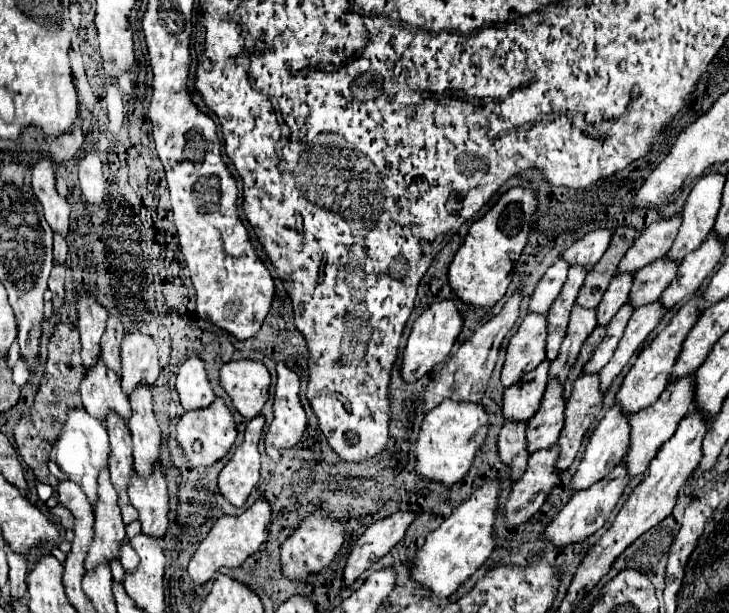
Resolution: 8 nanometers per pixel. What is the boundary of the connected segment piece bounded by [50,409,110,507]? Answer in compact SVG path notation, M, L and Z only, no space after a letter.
M76 409L70 411L68 421L64 425L62 435L58 437L50 459L54 463L60 465L60 469L82 487L82 491L86 493L86 497L90 499L90 505L94 507L94 499L96 499L96 489L98 489L98 471L108 469L106 467L106 459L110 459L110 443L106 439L106 427L90 417L84 409Z

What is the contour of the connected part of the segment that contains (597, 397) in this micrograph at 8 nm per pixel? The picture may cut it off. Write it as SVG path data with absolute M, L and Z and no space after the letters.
M580 375L574 383L574 391L566 403L566 421L560 433L558 443L562 445L558 469L564 471L572 465L584 433L590 429L596 413L600 413L604 401L604 393L600 391L600 379L596 375Z

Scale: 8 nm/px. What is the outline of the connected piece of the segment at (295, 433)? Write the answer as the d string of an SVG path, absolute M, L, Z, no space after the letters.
M282 361L276 367L278 381L276 381L276 397L274 397L274 421L266 431L266 453L278 461L284 449L292 449L306 425L304 405L300 401L300 375L296 375L290 367Z

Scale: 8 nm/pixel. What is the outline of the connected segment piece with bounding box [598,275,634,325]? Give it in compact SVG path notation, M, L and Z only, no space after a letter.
M616 275L604 293L600 305L598 305L598 325L608 325L610 319L618 313L618 309L628 301L630 283L634 281L634 275Z

